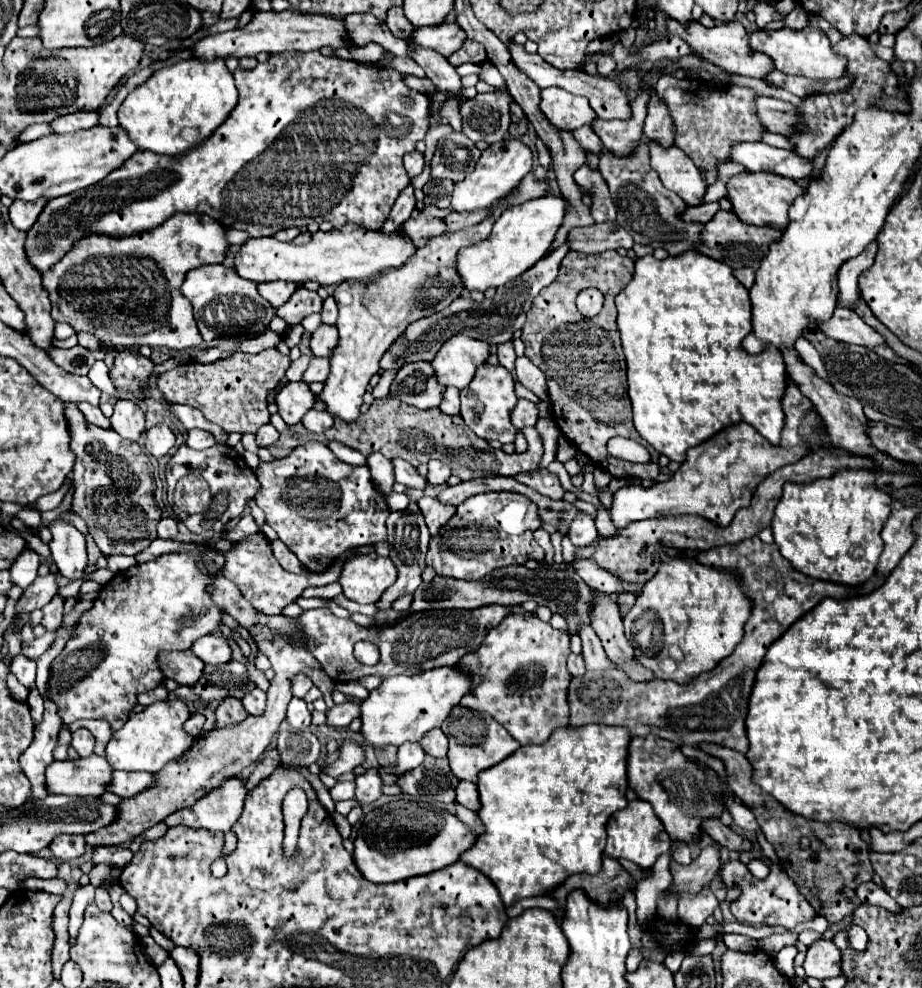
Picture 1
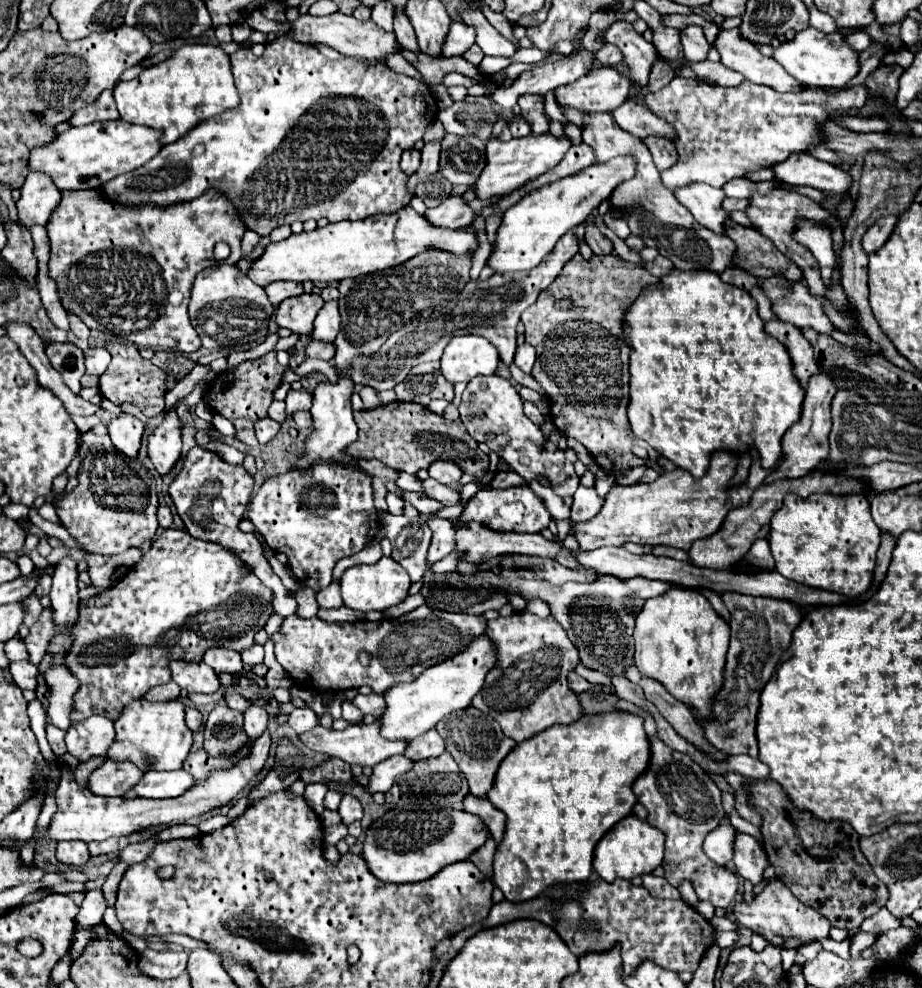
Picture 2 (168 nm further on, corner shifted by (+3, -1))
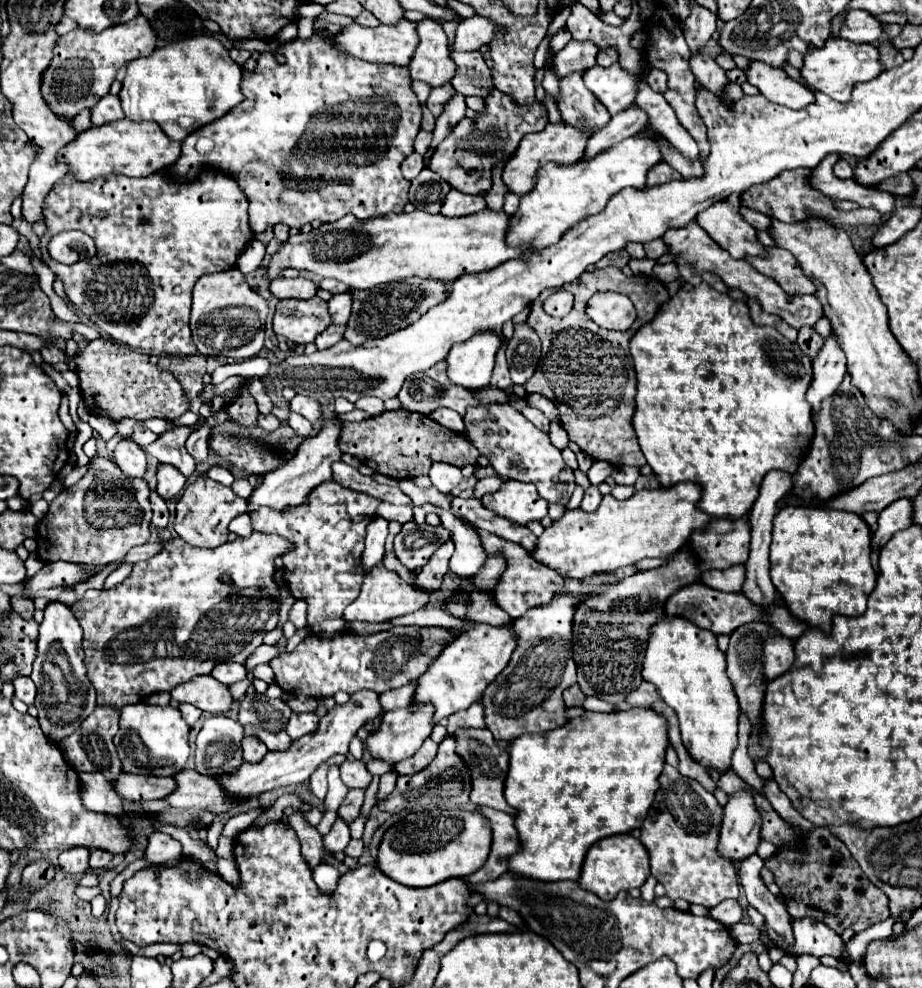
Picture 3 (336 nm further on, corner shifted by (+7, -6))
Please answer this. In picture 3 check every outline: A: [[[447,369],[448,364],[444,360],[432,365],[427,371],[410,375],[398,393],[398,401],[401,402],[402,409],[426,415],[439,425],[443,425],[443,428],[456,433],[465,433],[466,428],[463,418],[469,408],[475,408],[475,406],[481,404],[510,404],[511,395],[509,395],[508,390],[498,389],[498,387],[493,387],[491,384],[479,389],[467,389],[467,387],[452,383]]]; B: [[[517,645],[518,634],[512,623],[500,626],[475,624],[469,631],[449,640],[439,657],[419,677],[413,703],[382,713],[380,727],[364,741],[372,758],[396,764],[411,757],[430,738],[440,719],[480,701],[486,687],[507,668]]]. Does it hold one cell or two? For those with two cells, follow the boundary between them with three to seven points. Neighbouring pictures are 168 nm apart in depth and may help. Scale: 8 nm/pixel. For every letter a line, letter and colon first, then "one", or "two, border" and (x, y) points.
A: two, border (427, 415), (434, 408), (448, 407), (453, 409), (462, 418)
B: two, border (413, 703), (429, 702), (434, 707), (433, 717), (436, 722)

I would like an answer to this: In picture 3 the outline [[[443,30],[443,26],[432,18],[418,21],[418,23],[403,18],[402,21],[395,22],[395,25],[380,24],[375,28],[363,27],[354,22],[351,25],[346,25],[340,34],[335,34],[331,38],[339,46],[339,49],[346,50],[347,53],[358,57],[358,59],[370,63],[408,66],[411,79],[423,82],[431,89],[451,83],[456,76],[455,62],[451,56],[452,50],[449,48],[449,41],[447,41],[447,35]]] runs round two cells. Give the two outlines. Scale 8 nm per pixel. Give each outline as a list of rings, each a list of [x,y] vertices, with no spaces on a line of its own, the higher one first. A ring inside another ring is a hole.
[[[402,19],[395,25],[380,24],[375,28],[363,27],[356,22],[346,25],[340,34],[331,36],[339,49],[358,57],[358,59],[370,62],[408,66],[414,57],[415,50],[419,46],[419,35],[417,33],[417,22]]]
[[[432,18],[418,21],[417,33],[419,35],[419,46],[415,50],[408,69],[412,80],[417,80],[429,85],[429,88],[443,87],[451,83],[456,76],[456,66],[451,56],[452,50],[449,48],[447,35],[443,31],[443,26],[436,23]]]

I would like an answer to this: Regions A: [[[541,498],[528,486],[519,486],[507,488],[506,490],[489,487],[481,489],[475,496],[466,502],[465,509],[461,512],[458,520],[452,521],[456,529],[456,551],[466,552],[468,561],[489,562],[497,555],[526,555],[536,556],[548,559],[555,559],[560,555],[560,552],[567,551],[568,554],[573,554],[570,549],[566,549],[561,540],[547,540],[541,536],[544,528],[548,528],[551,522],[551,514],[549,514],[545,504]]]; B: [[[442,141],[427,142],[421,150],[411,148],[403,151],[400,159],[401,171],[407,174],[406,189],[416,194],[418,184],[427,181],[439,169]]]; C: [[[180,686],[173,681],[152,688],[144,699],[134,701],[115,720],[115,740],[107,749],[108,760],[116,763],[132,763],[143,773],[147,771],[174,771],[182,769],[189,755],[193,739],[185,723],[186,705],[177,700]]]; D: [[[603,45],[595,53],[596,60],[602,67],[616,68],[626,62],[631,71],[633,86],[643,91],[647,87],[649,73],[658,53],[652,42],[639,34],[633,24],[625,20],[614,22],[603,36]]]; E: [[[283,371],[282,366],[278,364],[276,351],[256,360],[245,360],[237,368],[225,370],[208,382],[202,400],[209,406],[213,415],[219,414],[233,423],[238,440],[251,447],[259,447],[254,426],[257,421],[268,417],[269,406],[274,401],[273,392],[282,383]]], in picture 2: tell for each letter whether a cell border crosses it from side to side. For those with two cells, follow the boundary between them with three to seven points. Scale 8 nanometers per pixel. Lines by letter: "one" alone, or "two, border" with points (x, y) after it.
A: two, border (457, 520), (460, 524), (478, 522), (500, 533), (508, 531), (538, 533)
B: two, border (420, 150), (421, 158), (419, 165), (408, 177)
C: two, border (144, 699), (150, 701), (176, 699)
D: two, border (604, 42), (612, 42), (620, 49), (623, 56), (622, 61)
E: one

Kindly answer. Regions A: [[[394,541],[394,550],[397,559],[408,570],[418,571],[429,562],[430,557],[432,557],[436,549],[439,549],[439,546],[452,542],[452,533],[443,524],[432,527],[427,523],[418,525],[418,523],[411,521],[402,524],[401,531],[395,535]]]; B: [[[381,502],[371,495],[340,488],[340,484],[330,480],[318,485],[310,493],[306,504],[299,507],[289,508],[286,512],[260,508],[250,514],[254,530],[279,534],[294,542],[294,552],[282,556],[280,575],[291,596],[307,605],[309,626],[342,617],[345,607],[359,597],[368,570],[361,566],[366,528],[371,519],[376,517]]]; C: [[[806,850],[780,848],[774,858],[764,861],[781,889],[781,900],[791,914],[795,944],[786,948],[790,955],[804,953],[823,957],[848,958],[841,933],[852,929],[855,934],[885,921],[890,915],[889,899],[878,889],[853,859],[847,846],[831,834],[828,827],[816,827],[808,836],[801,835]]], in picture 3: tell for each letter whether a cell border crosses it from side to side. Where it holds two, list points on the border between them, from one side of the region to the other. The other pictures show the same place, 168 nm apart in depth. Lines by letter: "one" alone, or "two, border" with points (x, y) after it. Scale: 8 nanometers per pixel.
A: one
B: one
C: two, border (792, 919), (811, 918), (818, 920), (832, 928), (840, 936)

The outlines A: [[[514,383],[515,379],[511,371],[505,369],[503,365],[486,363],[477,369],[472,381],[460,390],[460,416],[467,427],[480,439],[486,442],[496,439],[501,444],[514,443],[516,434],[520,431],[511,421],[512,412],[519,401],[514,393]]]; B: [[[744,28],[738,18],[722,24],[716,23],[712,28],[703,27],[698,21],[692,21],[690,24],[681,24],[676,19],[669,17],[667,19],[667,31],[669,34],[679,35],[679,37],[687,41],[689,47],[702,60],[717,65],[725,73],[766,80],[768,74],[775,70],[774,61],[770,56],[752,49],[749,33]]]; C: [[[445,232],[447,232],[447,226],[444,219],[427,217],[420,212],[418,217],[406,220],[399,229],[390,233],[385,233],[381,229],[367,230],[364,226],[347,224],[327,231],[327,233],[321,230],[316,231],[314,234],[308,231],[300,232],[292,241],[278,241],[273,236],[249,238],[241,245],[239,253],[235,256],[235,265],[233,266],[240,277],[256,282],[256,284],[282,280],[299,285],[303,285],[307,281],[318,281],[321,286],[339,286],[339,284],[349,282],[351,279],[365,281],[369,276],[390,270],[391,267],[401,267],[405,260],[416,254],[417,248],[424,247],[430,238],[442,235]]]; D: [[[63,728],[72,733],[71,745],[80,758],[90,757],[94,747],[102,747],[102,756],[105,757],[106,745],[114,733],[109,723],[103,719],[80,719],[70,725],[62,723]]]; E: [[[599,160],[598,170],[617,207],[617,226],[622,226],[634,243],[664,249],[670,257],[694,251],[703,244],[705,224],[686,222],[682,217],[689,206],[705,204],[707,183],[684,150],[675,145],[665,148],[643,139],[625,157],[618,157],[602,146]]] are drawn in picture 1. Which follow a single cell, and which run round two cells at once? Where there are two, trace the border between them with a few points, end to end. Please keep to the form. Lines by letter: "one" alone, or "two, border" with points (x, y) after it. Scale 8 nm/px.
A: one
B: one
C: two, border (401, 226), (408, 237), (417, 247)
D: two, border (71, 732), (76, 728), (86, 728), (94, 738), (94, 746)
E: two, border (648, 141), (651, 168), (669, 190), (675, 192), (689, 205)

